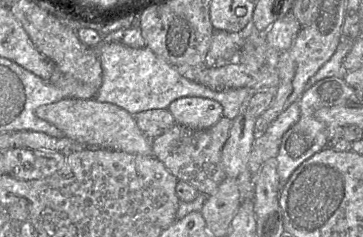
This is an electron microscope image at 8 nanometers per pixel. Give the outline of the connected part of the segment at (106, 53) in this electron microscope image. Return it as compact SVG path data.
M103 43L96 50L102 69L102 85L94 97L99 102L115 104L131 115L150 109L167 109L175 99L185 96L198 96L218 101L223 107L223 117L234 120L240 113L245 100L254 91L243 87L214 90L182 76L174 66L156 55L148 47L134 49L121 43Z

